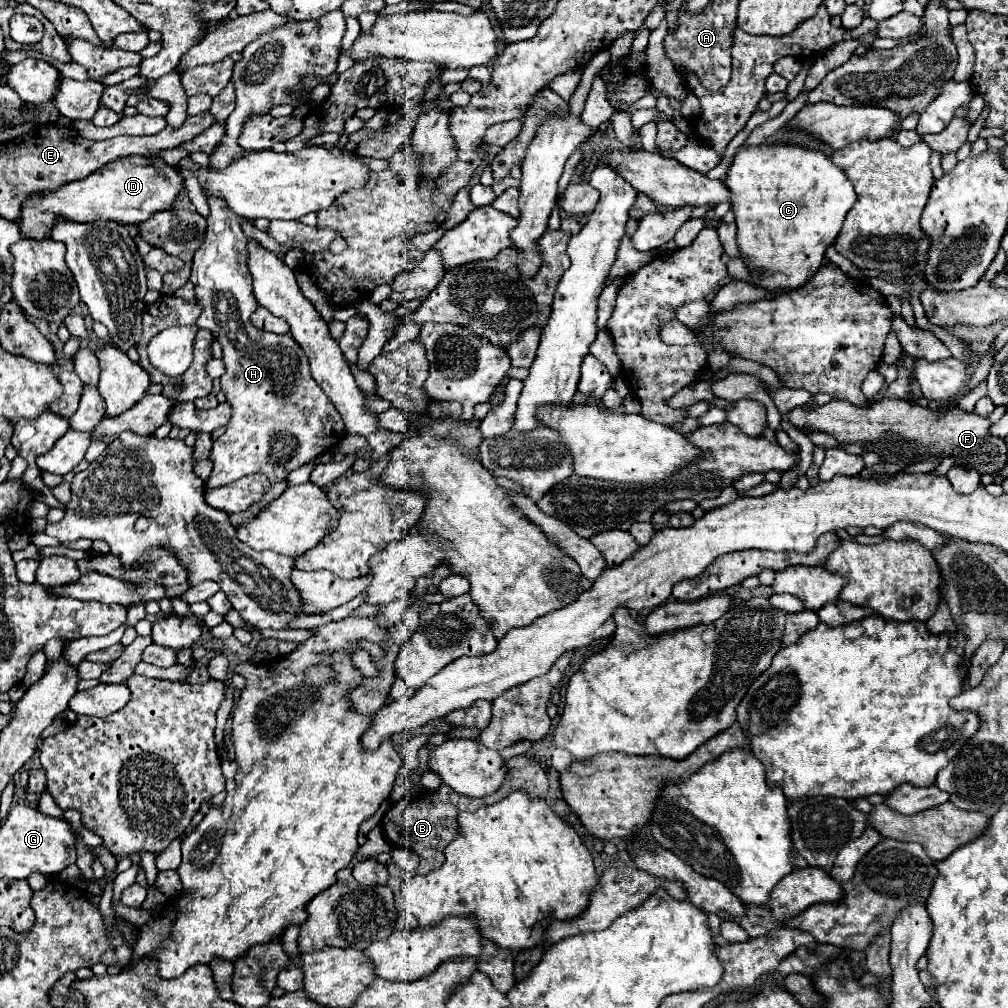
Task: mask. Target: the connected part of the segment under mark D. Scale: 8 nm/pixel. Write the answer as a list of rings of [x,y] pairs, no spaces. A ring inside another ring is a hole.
[[[136,156],[120,158],[116,162],[108,162],[100,170],[92,172],[88,178],[60,186],[60,190],[36,194],[36,196],[32,194],[22,204],[22,212],[16,222],[18,222],[22,238],[34,238],[34,240],[50,238],[50,230],[58,218],[64,218],[70,222],[98,222],[98,220],[108,222],[108,220],[114,220],[118,224],[138,224],[138,222],[148,220],[154,212],[170,208],[172,202],[176,200],[176,196],[182,192],[182,188],[184,188],[184,180],[180,178],[180,174],[174,172],[172,166],[164,164],[164,160],[162,162],[148,162],[148,158],[136,158]]]

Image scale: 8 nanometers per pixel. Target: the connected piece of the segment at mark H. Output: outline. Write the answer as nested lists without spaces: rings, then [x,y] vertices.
[[[208,198],[208,206],[208,230],[194,254],[190,282],[196,288],[196,300],[202,304],[196,326],[210,330],[224,350],[226,374],[220,384],[232,406],[232,418],[226,432],[214,442],[210,454],[214,470],[206,486],[222,488],[252,472],[264,474],[270,482],[282,482],[292,470],[332,450],[346,428],[336,406],[328,402],[328,396],[310,376],[306,354],[296,340],[290,334],[268,334],[250,324],[250,314],[258,304],[252,298],[252,278],[244,262],[242,218],[236,218],[216,198]]]

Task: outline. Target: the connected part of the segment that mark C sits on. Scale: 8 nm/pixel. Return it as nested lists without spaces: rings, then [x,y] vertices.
[[[760,144],[752,148],[738,148],[724,184],[732,192],[738,250],[746,268],[754,274],[750,284],[770,292],[800,288],[816,274],[822,266],[826,248],[834,244],[848,210],[856,202],[856,192],[846,174],[840,172],[840,168],[834,166],[822,152],[804,150],[800,146]]]

